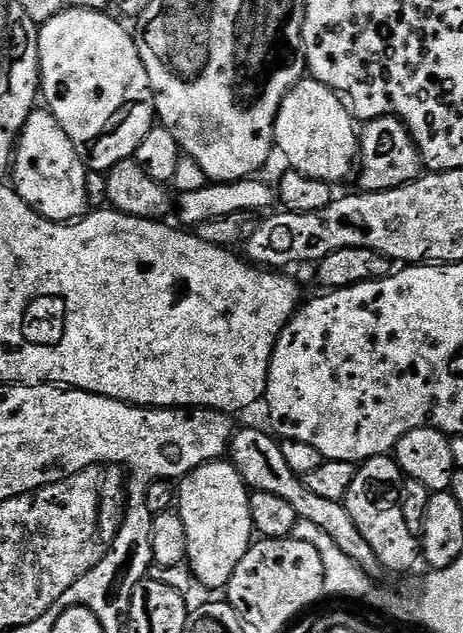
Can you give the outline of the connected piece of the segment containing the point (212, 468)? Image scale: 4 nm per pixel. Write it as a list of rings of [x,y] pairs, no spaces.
[[[226,459],[207,461],[177,482],[176,512],[184,523],[184,535],[188,535],[186,561],[195,579],[206,589],[225,590],[255,540],[250,495],[245,479]]]

